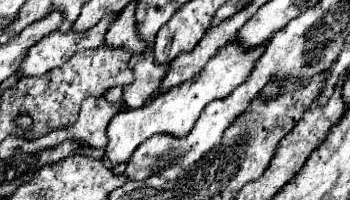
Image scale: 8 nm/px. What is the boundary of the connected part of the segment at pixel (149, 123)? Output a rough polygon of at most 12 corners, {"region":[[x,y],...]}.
{"region":[[228,41],[206,67],[140,109],[116,113],[104,159],[126,163],[156,133],[188,135],[212,99],[252,71],[254,49]]}

